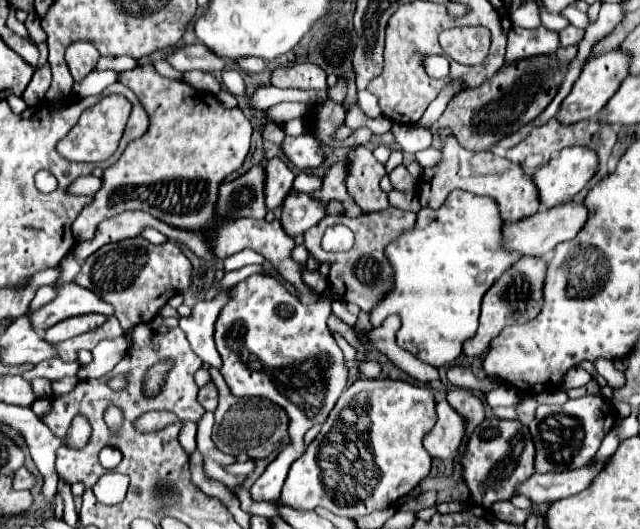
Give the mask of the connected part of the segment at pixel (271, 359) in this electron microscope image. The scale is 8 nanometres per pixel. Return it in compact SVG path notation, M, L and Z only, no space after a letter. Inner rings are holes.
M251 275L249 279L231 287L229 301L225 303L225 307L221 309L217 317L215 345L223 359L223 365L219 371L225 377L225 383L229 385L231 393L235 397L265 397L281 405L281 409L289 413L291 443L277 455L277 459L265 469L265 473L249 489L253 501L277 501L279 499L279 493L281 493L281 487L283 487L283 481L287 477L291 463L306 450L303 442L305 433L314 425L323 424L326 421L339 395L347 389L349 367L345 365L343 351L339 349L335 337L327 329L327 317L329 317L329 301L325 297L323 301L317 301L313 305L303 305L297 297L293 297L285 289L285 285L277 277L261 277L261 275ZM299 409L319 409L319 413L299 411Z

